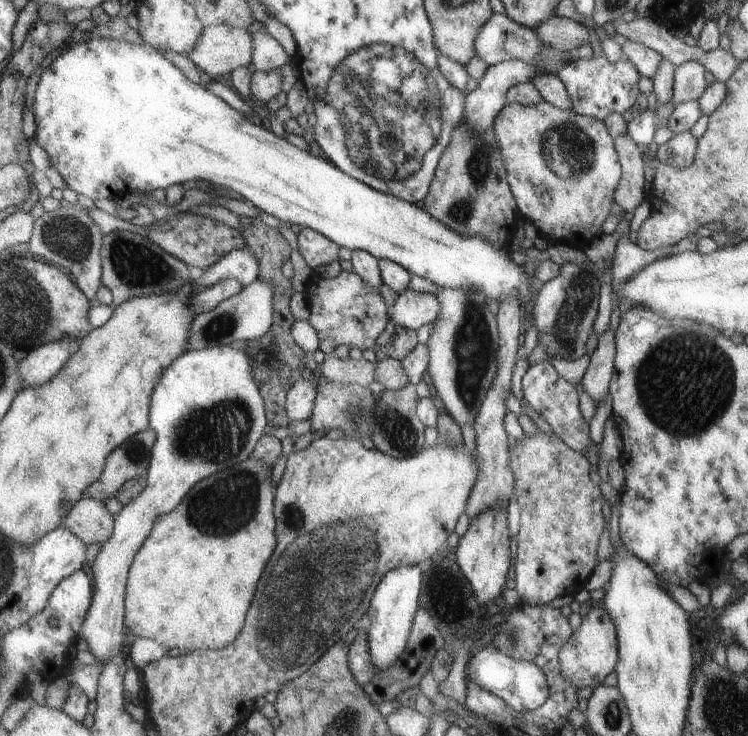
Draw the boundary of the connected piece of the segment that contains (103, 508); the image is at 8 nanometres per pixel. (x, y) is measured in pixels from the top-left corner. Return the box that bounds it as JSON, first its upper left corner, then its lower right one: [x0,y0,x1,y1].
[62,497,115,544]

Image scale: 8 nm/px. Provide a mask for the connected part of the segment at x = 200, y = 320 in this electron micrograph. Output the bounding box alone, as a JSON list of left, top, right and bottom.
[186,279,275,351]

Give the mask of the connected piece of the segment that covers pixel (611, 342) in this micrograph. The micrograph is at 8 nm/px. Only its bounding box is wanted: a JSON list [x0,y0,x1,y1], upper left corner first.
[580,327,615,407]

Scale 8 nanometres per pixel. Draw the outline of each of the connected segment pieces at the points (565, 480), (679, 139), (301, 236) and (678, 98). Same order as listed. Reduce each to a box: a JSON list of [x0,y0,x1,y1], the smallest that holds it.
[[509,430,604,606],[657,131,697,168],[297,228,340,270],[673,61,708,105]]

